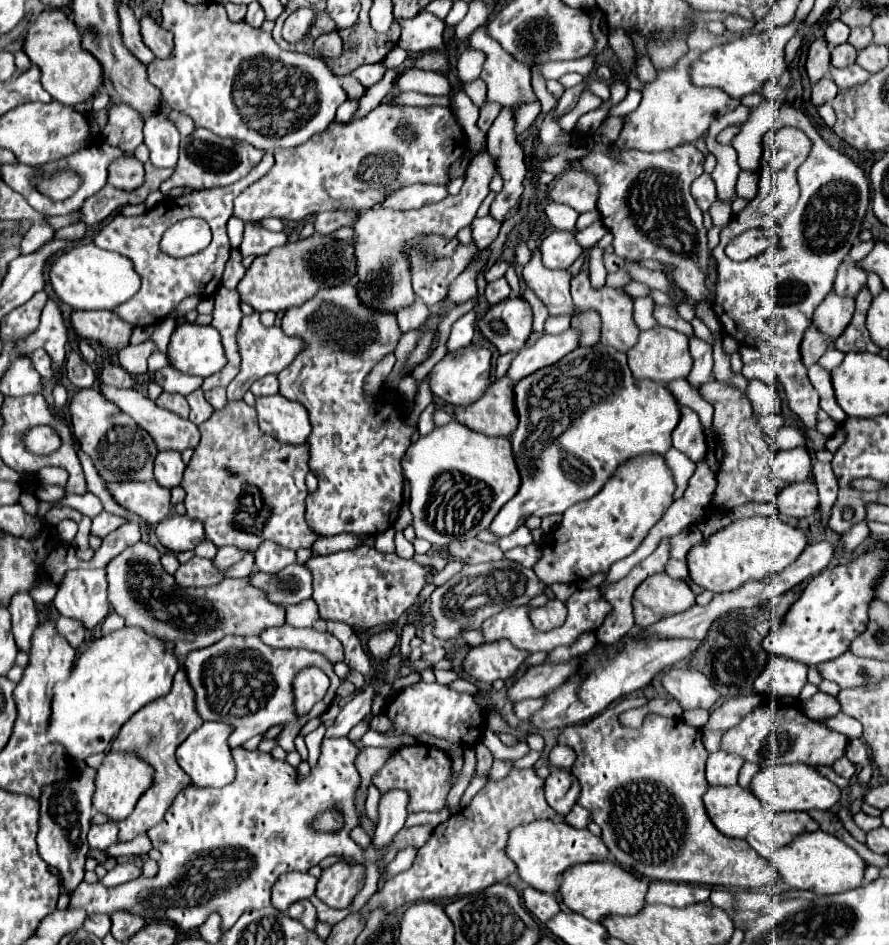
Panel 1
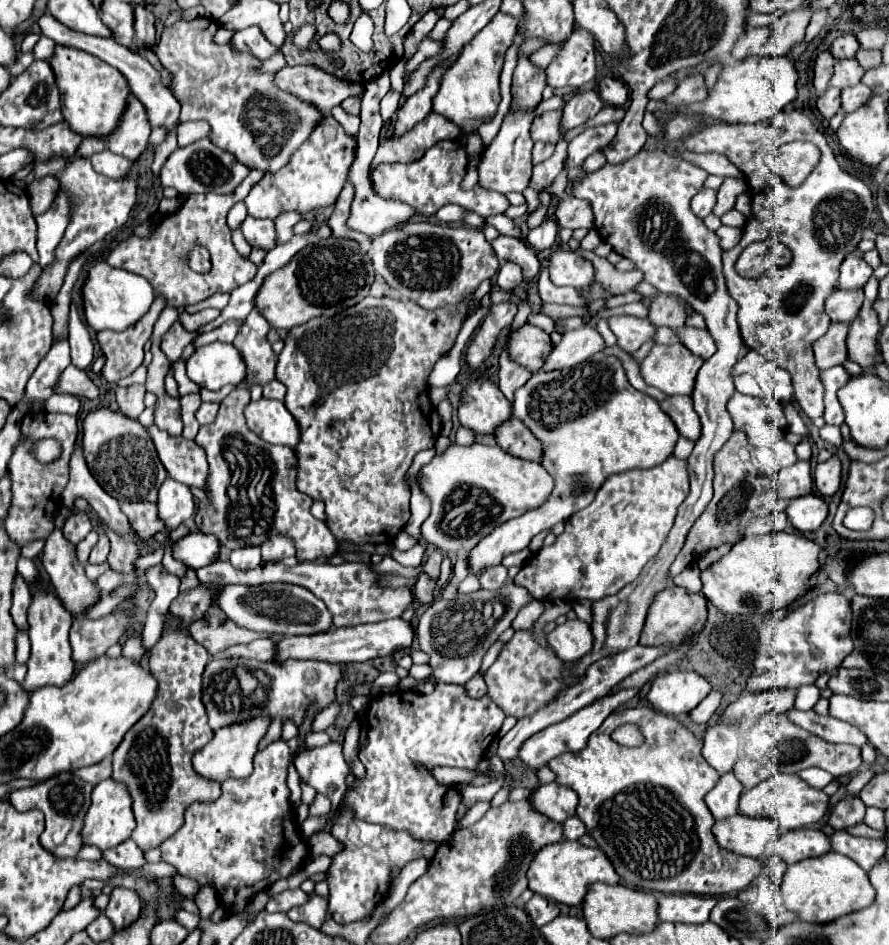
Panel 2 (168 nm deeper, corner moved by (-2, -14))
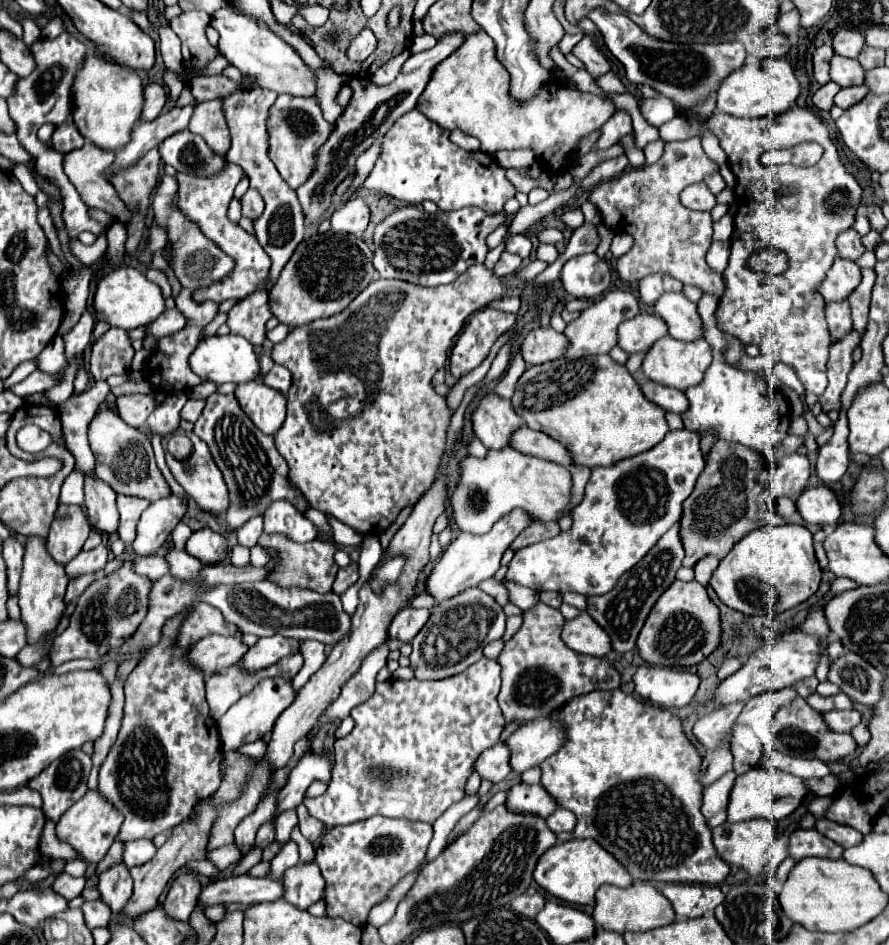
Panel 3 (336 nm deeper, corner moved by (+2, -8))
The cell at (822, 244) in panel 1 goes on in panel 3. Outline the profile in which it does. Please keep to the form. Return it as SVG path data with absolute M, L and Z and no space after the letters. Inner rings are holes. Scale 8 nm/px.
M790 108L786 114L778 114L774 118L734 118L730 114L716 112L704 122L696 118L676 116L670 122L660 126L660 138L664 142L680 142L694 136L702 138L704 130L710 130L712 134L716 134L722 150L728 154L730 170L736 176L734 198L738 200L736 214L734 214L734 232L730 238L732 254L730 254L728 270L724 270L726 294L720 298L720 304L718 304L720 328L740 338L744 344L756 344L764 356L770 356L778 362L788 364L804 384L806 394L820 396L826 390L826 382L828 382L826 360L828 360L830 338L828 338L828 326L824 320L824 302L822 298L818 298L816 288L818 288L818 282L822 282L822 278L830 270L834 258L838 256L838 248L836 248L838 234L844 230L850 230L850 226L854 224L856 210L862 202L862 188L856 182L856 178L848 174L844 164L840 162L836 146L832 144L828 128L824 126L822 118L812 114L810 110ZM804 142L814 142L822 146L822 158L812 168L770 168L760 162L760 156L764 152L786 150ZM764 246L780 248L788 254L790 268L784 274L768 276L768 274L756 274L746 270L744 266L746 258L754 250Z

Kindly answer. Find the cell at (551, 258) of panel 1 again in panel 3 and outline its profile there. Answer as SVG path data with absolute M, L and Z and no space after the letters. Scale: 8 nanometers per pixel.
M596 254L574 256L564 262L560 280L568 294L576 298L594 298L610 286L610 266Z

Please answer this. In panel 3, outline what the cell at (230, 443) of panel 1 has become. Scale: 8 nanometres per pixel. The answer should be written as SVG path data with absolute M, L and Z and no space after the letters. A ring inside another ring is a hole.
M212 394L206 400L206 408L202 410L202 416L194 424L194 434L204 440L214 456L216 466L220 468L224 482L228 486L228 510L224 512L224 520L230 530L238 530L244 526L250 518L264 514L266 506L270 506L276 500L288 500L300 514L306 514L310 510L310 502L300 494L298 488L294 488L288 482L288 464L280 456L280 452L274 446L274 438L262 434L250 418L242 412L242 408L236 402L234 394ZM240 472L240 488L236 482L236 474ZM248 478L258 478L248 480ZM248 488L248 492L246 492Z

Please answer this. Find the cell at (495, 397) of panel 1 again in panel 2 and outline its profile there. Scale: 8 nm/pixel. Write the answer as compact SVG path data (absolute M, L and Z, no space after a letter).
M518 418L504 422L496 430L496 444L516 458L526 458L534 462L542 460L542 444L538 444L532 432L524 424L520 424Z

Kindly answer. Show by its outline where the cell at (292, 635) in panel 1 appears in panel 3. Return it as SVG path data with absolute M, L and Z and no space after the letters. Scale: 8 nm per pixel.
M206 636L196 642L190 650L190 660L198 664L206 674L214 674L214 670L224 670L226 666L240 662L248 646L234 636Z

